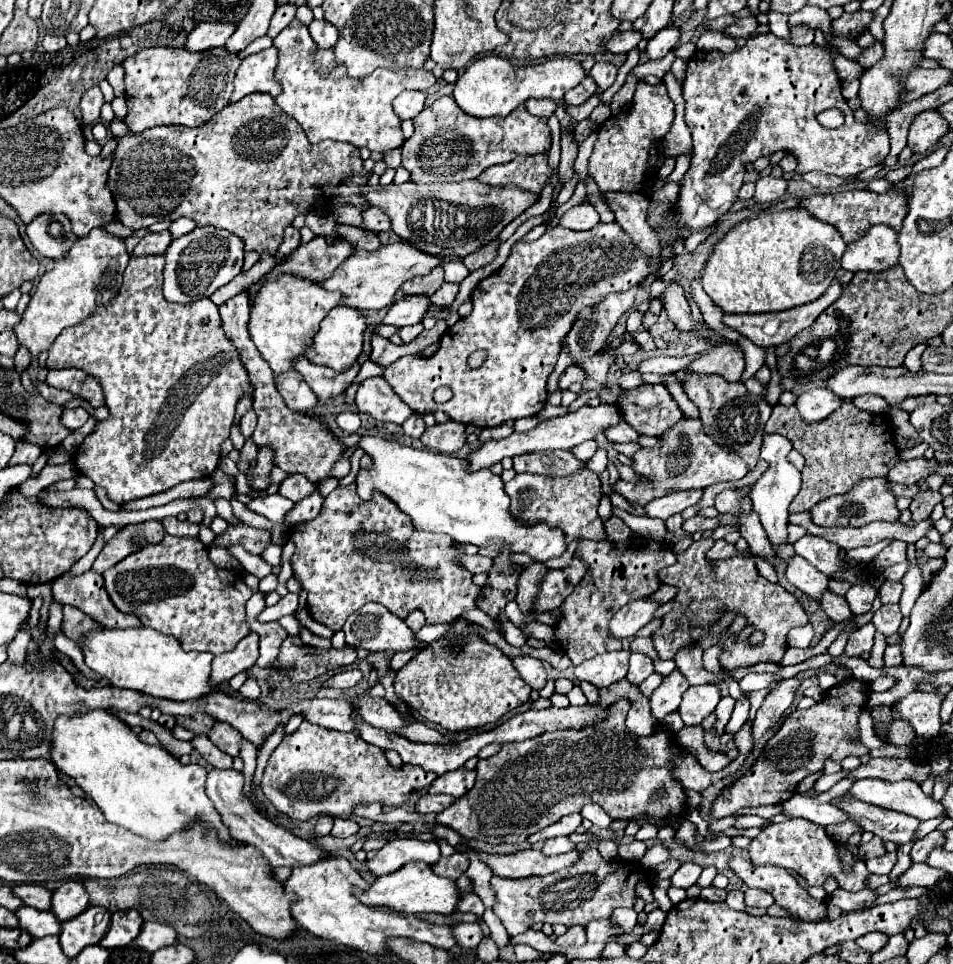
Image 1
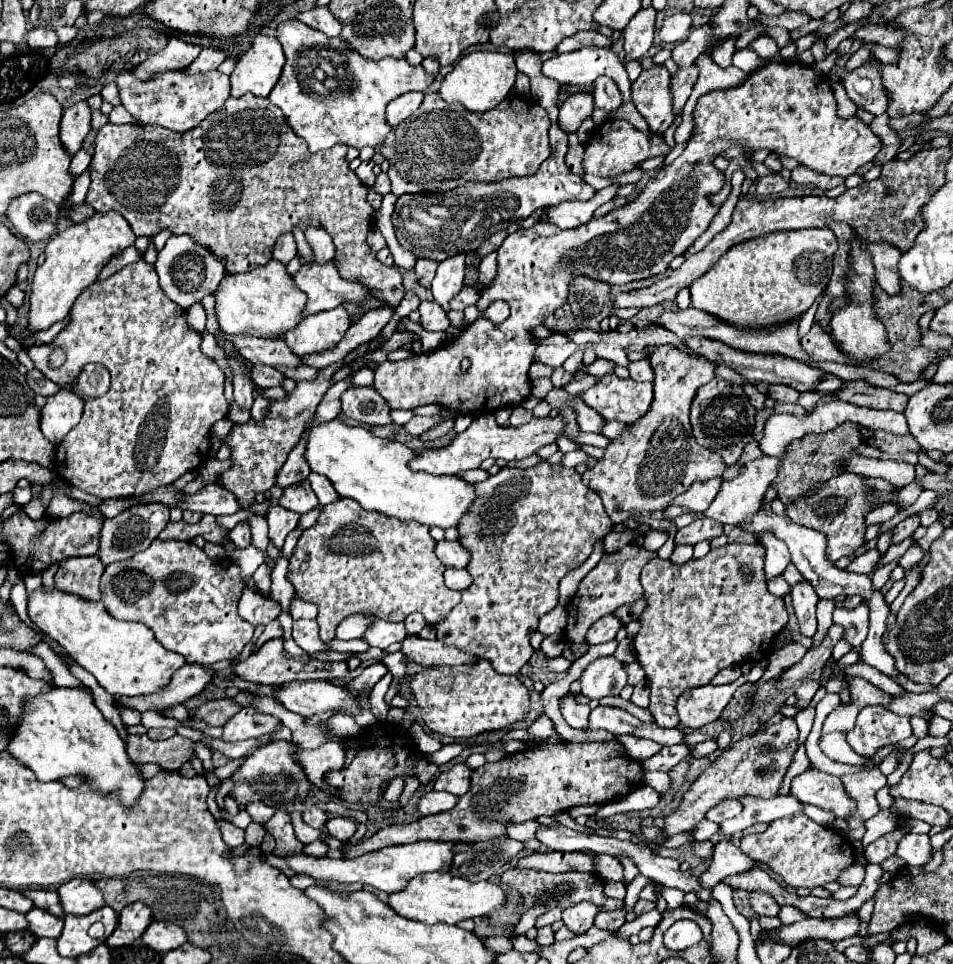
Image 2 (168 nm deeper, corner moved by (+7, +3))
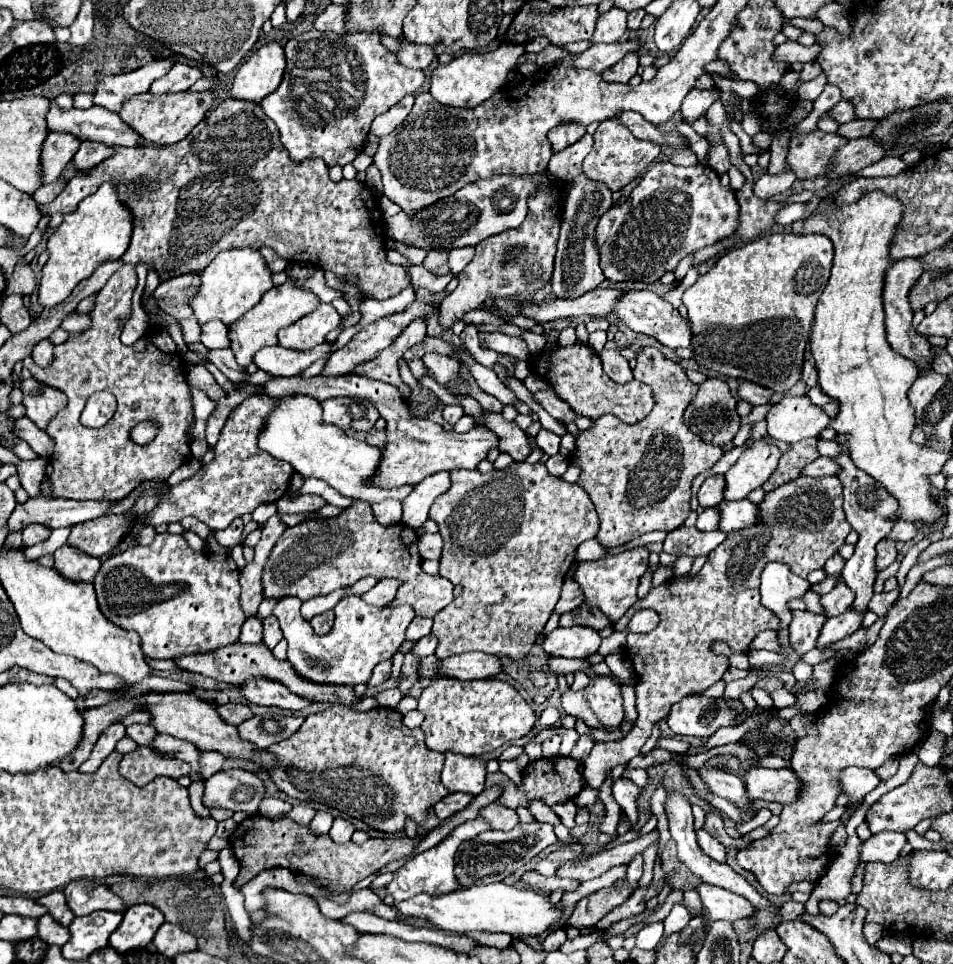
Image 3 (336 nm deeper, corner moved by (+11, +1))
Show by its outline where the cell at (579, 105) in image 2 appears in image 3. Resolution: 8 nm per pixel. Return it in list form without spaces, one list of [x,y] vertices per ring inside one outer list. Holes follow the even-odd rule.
[[[562,123],[560,127],[554,127],[554,129],[548,133],[548,141],[550,141],[550,145],[552,145],[552,151],[558,153],[558,151],[570,147],[572,143],[576,143],[584,133],[586,133],[586,127],[584,127],[584,125]]]

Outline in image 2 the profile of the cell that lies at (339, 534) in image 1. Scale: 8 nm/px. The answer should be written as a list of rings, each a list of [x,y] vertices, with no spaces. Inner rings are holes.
[[[338,497],[334,503],[322,507],[322,513],[314,527],[306,529],[290,557],[288,581],[294,585],[296,595],[302,601],[318,605],[318,625],[320,639],[330,641],[336,633],[338,623],[350,613],[374,613],[376,617],[384,617],[384,621],[404,621],[406,615],[418,611],[430,625],[440,623],[456,603],[460,603],[460,591],[448,589],[444,583],[444,565],[438,561],[434,553],[436,541],[430,537],[430,527],[416,523],[402,523],[394,517],[384,517],[382,513],[368,513],[360,509],[356,501],[348,501],[346,497]]]

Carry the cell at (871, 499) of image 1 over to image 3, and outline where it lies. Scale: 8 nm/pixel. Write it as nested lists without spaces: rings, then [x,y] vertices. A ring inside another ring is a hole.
[[[798,477],[792,483],[786,483],[784,487],[778,487],[770,493],[766,493],[764,501],[758,503],[760,507],[760,523],[756,523],[756,527],[746,527],[746,531],[736,531],[732,535],[726,537],[724,543],[720,543],[720,547],[716,547],[716,551],[712,551],[702,567],[702,571],[694,577],[694,579],[684,579],[684,577],[674,577],[654,589],[650,589],[650,593],[636,601],[636,607],[632,607],[632,611],[628,611],[624,615],[624,619],[618,619],[614,623],[616,631],[624,631],[628,621],[632,619],[632,615],[640,609],[654,609],[660,617],[660,623],[656,629],[652,629],[650,633],[630,633],[628,635],[628,657],[634,665],[634,671],[638,675],[638,685],[636,685],[636,709],[638,709],[638,719],[634,723],[634,729],[628,733],[626,739],[622,739],[620,743],[596,743],[590,757],[584,761],[584,781],[586,787],[590,789],[598,789],[604,783],[606,773],[610,773],[618,763],[628,763],[630,759],[634,759],[642,745],[646,743],[646,739],[652,733],[654,723],[662,721],[670,707],[674,703],[678,703],[682,697],[690,695],[690,693],[700,693],[704,689],[708,689],[712,683],[720,681],[720,671],[724,669],[724,665],[728,665],[726,657],[714,655],[710,651],[710,645],[718,639],[726,641],[736,653],[746,653],[750,641],[756,637],[756,633],[766,631],[766,629],[776,629],[779,625],[779,619],[762,605],[760,605],[760,573],[764,569],[764,565],[768,561],[784,561],[792,573],[806,577],[810,571],[814,569],[822,569],[826,559],[836,555],[838,547],[844,545],[846,535],[852,531],[850,523],[844,517],[844,509],[842,509],[842,483],[838,481],[838,477]]]

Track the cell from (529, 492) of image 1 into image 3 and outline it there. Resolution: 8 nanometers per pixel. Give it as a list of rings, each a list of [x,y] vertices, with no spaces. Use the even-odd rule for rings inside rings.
[[[522,461],[500,471],[492,469],[490,473],[456,469],[450,473],[450,479],[450,489],[432,503],[428,517],[436,521],[444,539],[438,575],[464,589],[434,617],[432,633],[440,641],[436,657],[446,659],[466,651],[482,651],[524,659],[558,603],[560,587],[574,563],[578,545],[596,537],[596,529],[600,527],[596,509],[582,487],[552,477],[544,463]]]

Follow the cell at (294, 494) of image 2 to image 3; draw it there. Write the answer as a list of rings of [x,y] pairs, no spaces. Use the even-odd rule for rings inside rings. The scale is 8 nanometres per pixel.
[[[286,495],[276,501],[276,507],[280,513],[308,513],[318,511],[326,505],[326,501],[320,495],[300,495],[296,499],[288,499]]]

